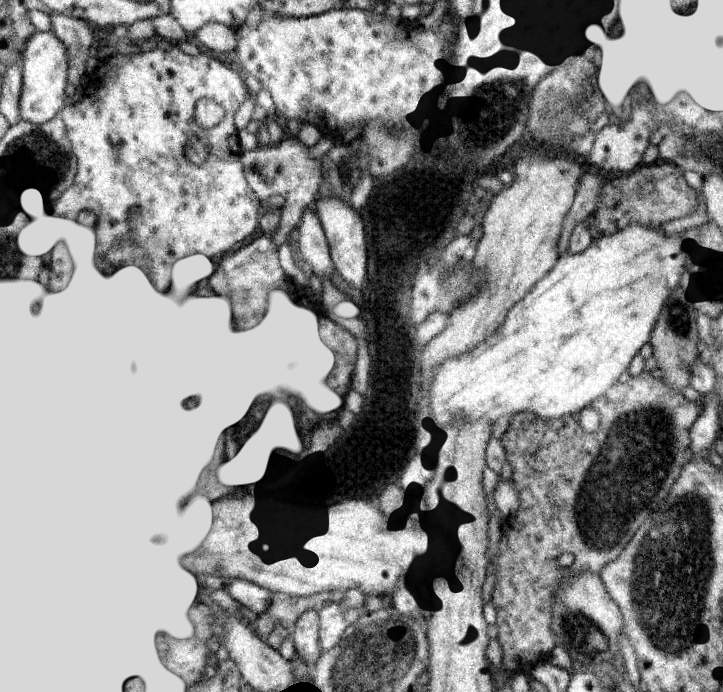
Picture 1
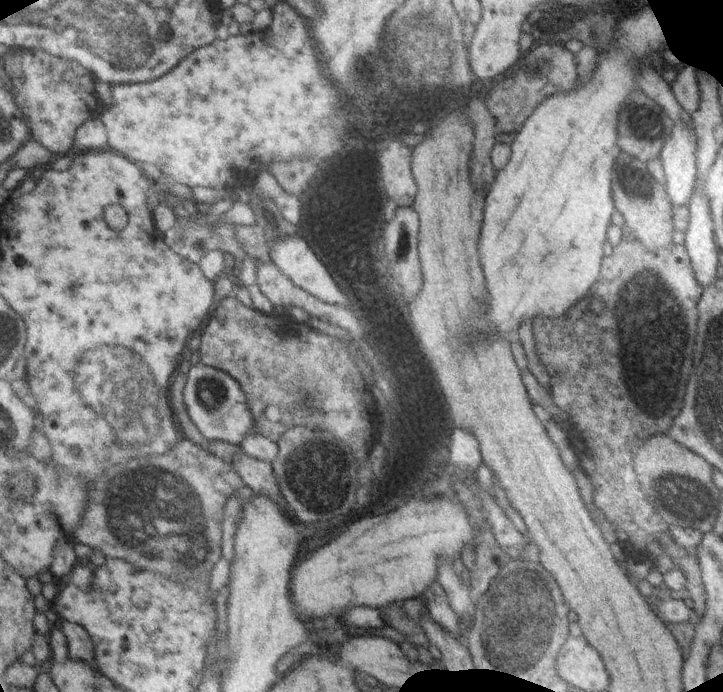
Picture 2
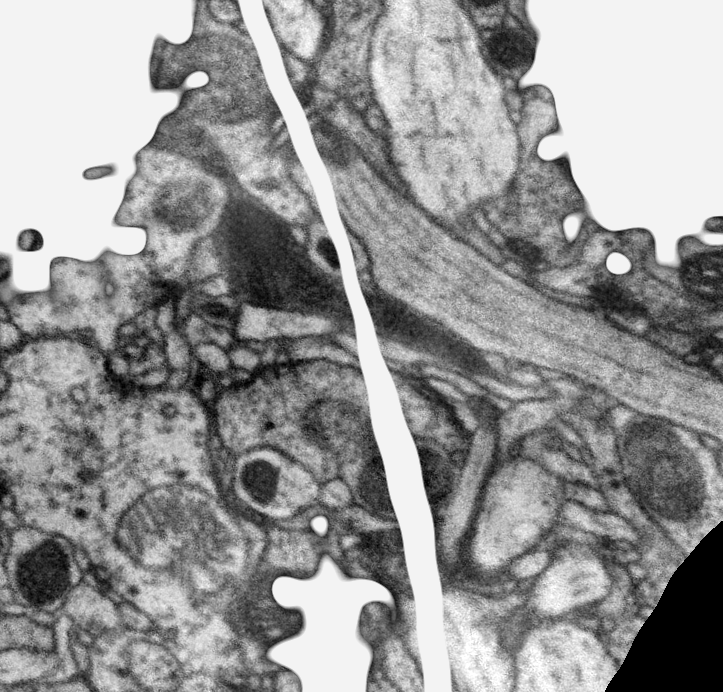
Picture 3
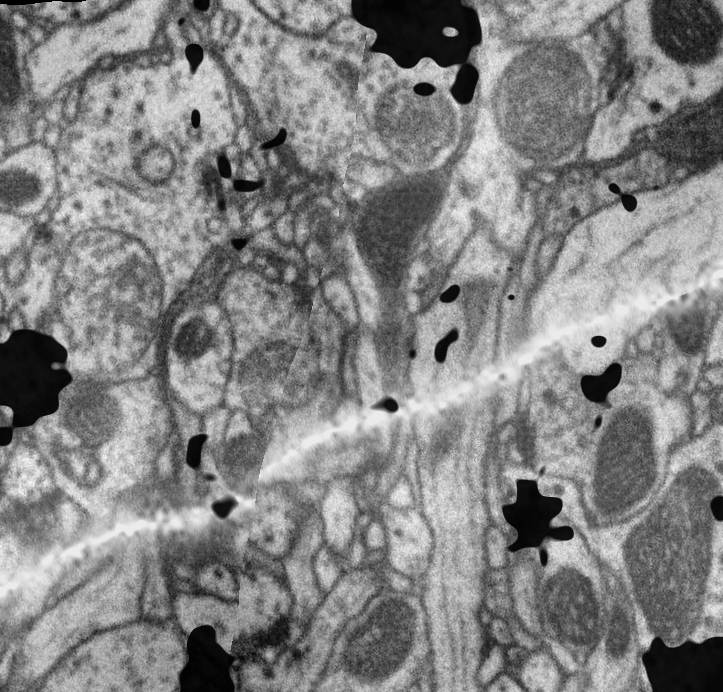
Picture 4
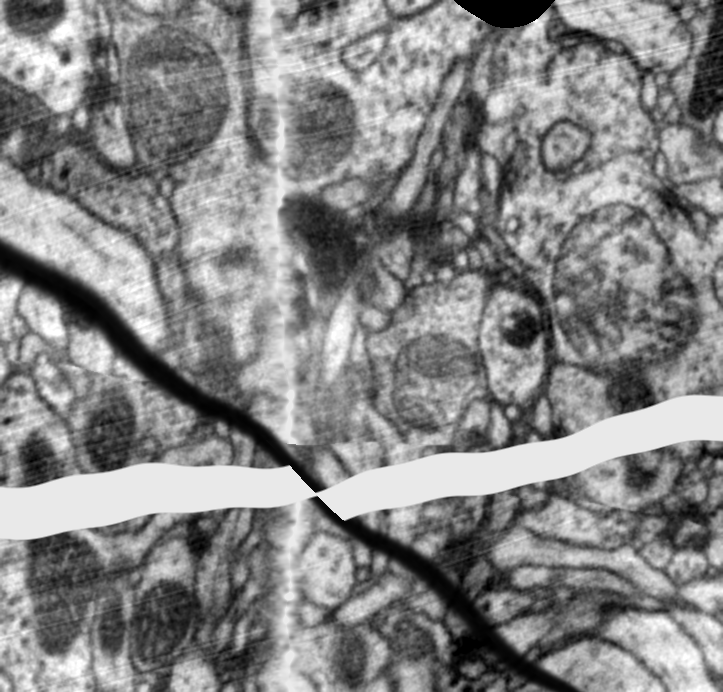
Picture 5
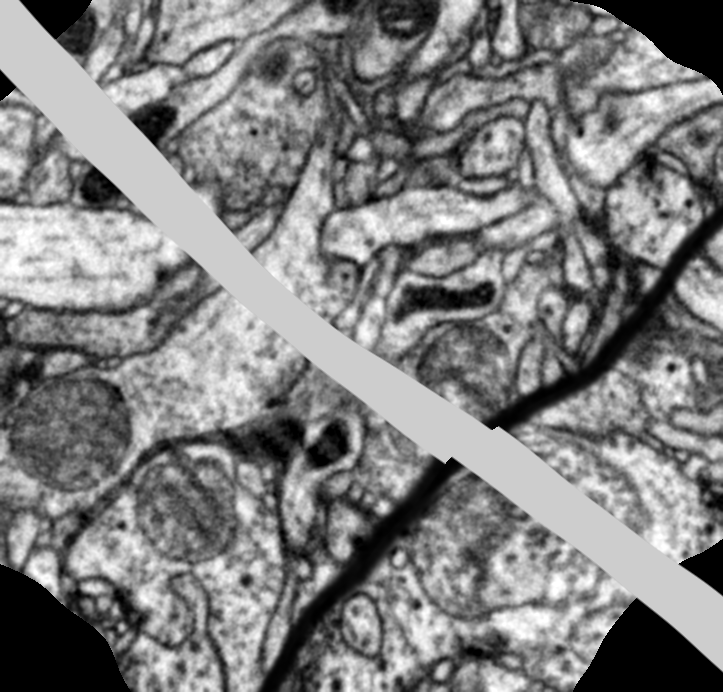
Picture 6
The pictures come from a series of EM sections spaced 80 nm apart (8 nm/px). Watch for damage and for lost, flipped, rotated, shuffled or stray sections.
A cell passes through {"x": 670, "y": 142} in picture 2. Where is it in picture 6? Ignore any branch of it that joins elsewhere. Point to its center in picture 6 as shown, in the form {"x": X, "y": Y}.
{"x": 128, "y": 93}

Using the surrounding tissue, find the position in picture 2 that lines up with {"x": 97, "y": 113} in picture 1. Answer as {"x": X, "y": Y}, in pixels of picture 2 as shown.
{"x": 19, "y": 264}

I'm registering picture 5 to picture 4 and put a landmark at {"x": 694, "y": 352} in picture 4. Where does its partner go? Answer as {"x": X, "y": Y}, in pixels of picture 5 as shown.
{"x": 71, "y": 318}

